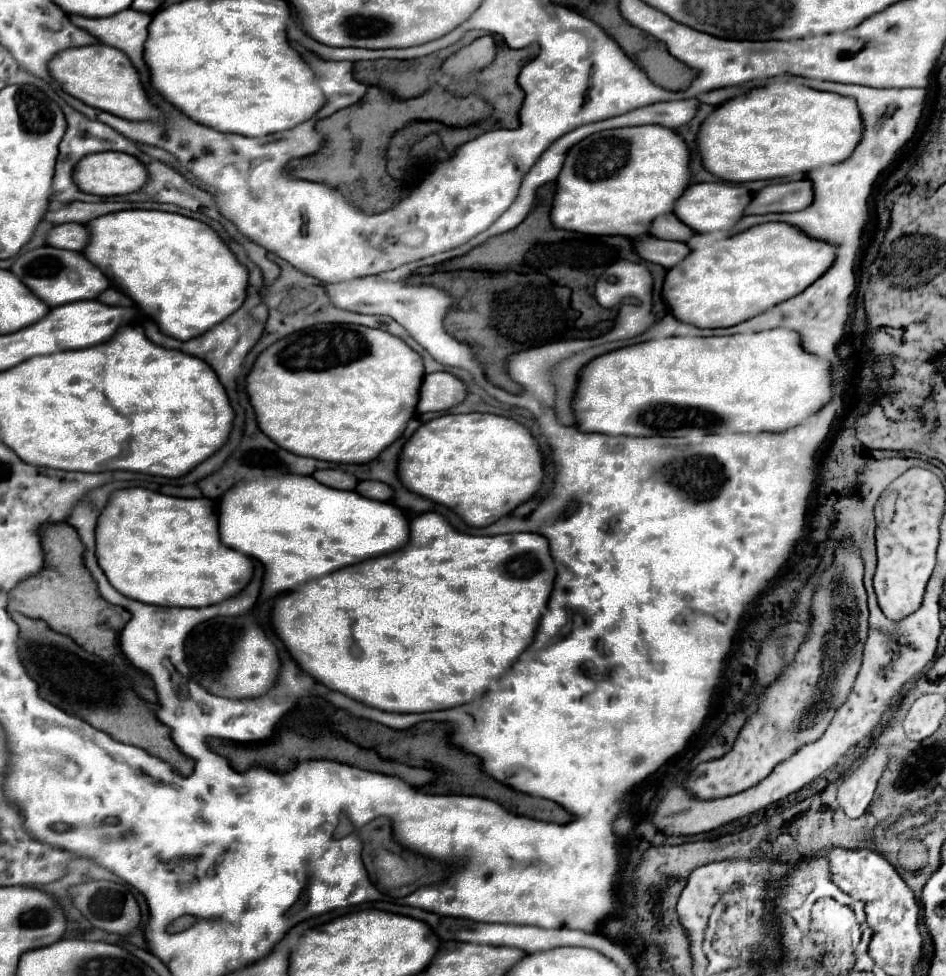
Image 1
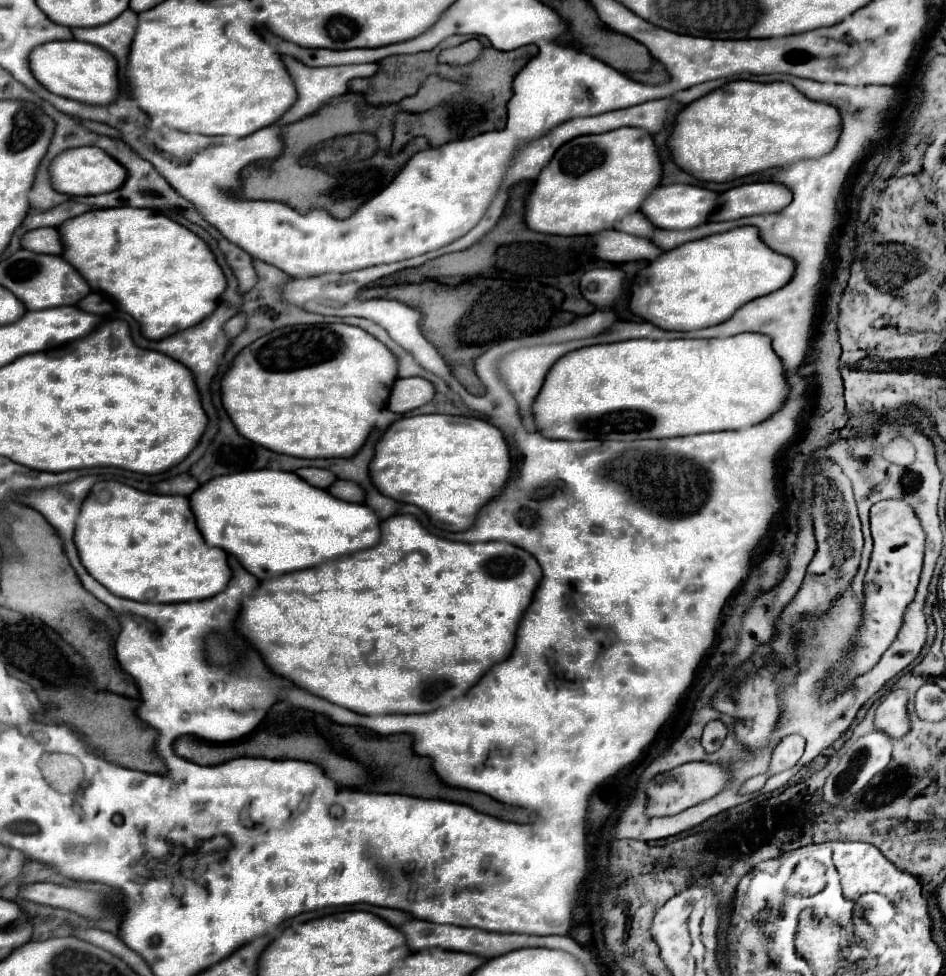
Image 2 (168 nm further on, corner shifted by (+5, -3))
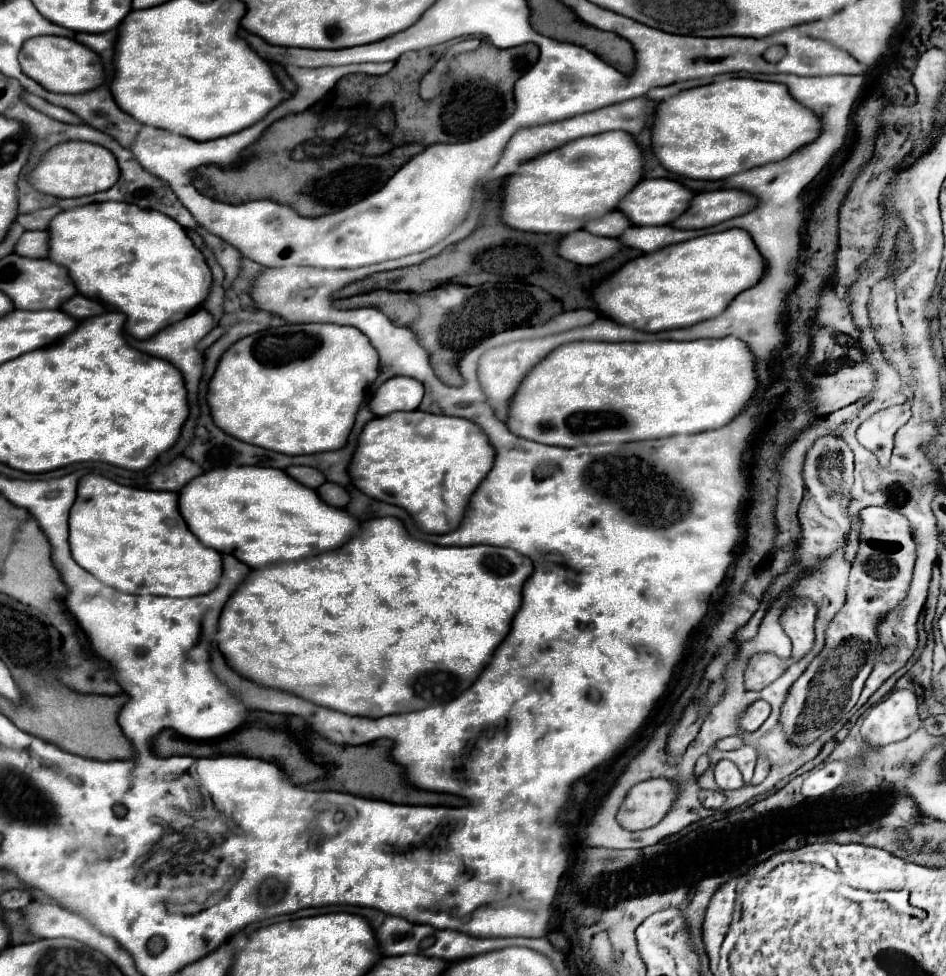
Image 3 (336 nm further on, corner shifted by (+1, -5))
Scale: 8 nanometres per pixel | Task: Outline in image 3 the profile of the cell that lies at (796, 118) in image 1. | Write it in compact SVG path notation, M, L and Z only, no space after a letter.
M726 79L682 91L660 103L652 129L652 149L672 173L720 181L766 163L776 163L822 135L820 117L794 101L788 87L756 79Z

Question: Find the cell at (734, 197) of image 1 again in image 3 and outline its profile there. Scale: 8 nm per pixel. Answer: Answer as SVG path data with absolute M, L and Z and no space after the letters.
M642 179L618 205L634 225L670 225L688 211L694 191L678 181Z

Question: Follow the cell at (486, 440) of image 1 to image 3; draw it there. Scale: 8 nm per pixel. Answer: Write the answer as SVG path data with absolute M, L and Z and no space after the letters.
M398 411L386 417L376 417L364 427L358 451L354 453L350 465L350 477L352 483L364 495L404 507L414 517L414 521L422 531L450 533L458 529L458 525L462 523L470 497L474 495L482 479L490 473L492 465L494 465L494 447L490 447L488 437L484 437L482 431L478 431L476 423L450 415L434 415L424 411L408 411L408 413Z

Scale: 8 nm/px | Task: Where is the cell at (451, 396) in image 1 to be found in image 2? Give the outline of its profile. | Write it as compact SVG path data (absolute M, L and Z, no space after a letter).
M398 377L398 381L394 381L390 389L388 409L394 413L406 413L428 403L432 397L434 387L430 381L422 377L408 377L408 379Z

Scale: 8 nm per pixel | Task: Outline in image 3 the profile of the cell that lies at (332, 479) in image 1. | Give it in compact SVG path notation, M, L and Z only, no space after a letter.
M288 467L286 473L290 473L302 485L308 485L312 489L318 489L320 485L326 483L326 477L318 469L314 469L314 467Z

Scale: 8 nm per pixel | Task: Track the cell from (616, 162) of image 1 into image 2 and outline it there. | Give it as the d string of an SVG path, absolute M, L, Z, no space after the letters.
M622 127L610 133L576 137L562 145L558 153L554 153L550 163L540 171L530 195L524 201L524 223L532 231L550 235L580 235L580 231L592 235L610 229L614 221L640 211L640 205L650 189L654 189L654 185L660 185L660 173L662 169L658 153L654 149L654 141L642 129Z

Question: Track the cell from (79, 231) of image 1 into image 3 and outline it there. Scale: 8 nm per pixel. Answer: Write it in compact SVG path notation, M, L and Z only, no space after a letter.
M26 231L20 241L16 243L16 253L22 257L34 257L34 259L44 259L48 257L48 231Z

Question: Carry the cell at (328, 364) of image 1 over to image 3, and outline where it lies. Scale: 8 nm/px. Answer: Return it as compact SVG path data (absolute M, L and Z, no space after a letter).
M332 323L282 325L244 337L222 355L208 385L208 405L212 409L214 423L240 441L284 455L336 451L348 443L356 413L378 375L378 353L358 329Z

